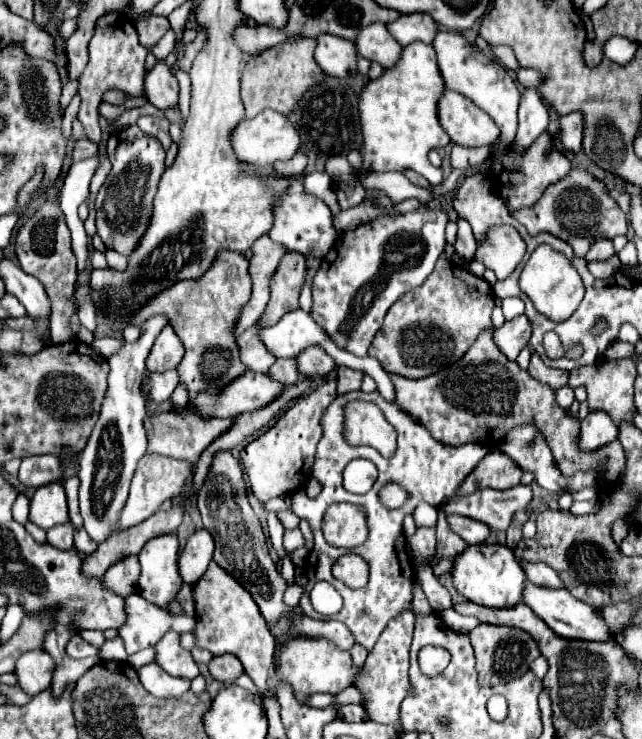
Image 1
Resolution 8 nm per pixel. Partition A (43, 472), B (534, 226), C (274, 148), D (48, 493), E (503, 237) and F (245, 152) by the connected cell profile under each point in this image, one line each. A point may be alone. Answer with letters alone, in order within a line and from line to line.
A
B
C F
D
E

